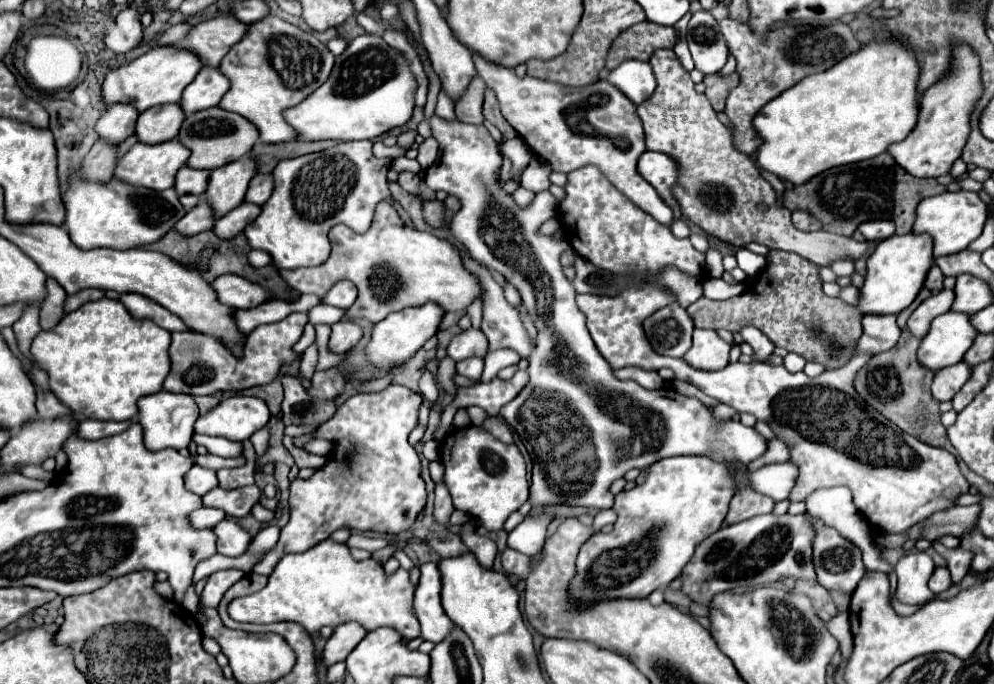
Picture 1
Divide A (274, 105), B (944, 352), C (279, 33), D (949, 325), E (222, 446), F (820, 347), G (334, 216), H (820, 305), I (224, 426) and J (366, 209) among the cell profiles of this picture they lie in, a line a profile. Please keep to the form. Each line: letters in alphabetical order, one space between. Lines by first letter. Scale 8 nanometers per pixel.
A C
B D
E
F H
G J
I

